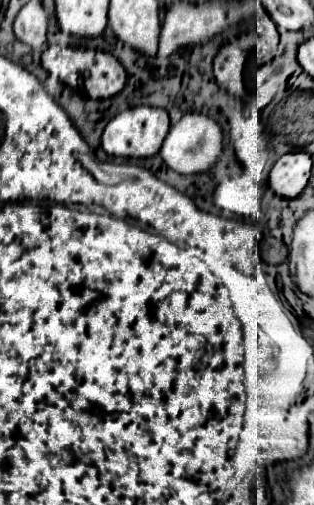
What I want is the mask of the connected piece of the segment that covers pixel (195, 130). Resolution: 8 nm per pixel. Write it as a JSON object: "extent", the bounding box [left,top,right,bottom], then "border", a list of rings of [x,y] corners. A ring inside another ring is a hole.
{"extent":[160,113,222,175],"border":[[[188,113],[170,129],[170,133],[162,143],[160,155],[170,169],[188,175],[188,173],[200,173],[210,169],[210,165],[214,165],[216,159],[220,157],[220,147],[222,147],[220,125],[202,113]]]}

